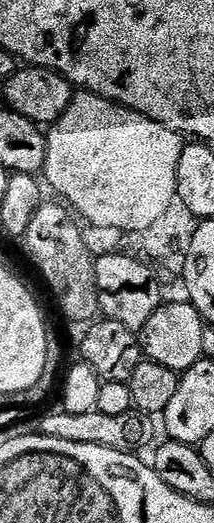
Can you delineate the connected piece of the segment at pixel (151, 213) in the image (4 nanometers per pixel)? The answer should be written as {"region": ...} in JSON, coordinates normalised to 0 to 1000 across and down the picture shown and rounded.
{"region":[[[364,174],[332,203],[313,203],[304,216],[224,247],[210,270],[206,350],[224,358],[234,352],[397,428],[650,447],[743,424],[743,417],[762,417],[762,409],[780,409],[790,396],[827,382],[836,302],[869,277],[846,254],[570,199],[542,199],[533,191],[435,176]]]}

